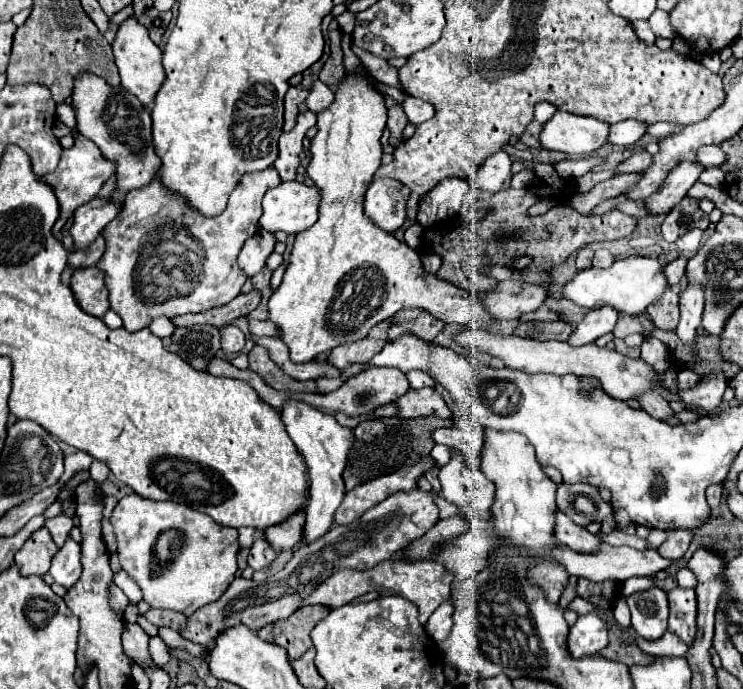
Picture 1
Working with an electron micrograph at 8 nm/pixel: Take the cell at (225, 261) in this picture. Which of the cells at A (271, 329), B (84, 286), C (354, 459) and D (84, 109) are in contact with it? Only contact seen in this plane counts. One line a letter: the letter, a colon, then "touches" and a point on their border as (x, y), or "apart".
A: apart
B: touches (105, 284)
C: apart
D: touches (136, 188)

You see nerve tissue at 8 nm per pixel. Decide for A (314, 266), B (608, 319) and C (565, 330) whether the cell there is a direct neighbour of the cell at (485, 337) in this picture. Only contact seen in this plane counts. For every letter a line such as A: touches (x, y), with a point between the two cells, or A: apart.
A: touches (477, 325)
B: touches (578, 346)
C: touches (538, 339)

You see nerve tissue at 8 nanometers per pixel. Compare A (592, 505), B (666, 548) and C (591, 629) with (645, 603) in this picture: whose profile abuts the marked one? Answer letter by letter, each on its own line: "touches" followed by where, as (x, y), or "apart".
A: apart
B: apart
C: apart

